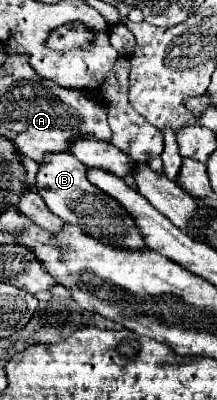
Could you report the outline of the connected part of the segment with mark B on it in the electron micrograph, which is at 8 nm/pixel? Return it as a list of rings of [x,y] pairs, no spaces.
[[[68,151],[46,153],[44,161],[40,163],[38,175],[36,175],[36,189],[40,197],[44,199],[46,207],[54,215],[58,215],[64,223],[76,223],[88,235],[104,243],[110,243],[122,249],[144,249],[146,243],[138,235],[130,215],[126,215],[126,211],[122,211],[122,207],[118,207],[118,203],[114,203],[114,199],[110,199],[104,191],[98,191],[98,187],[94,187],[86,179],[86,171],[88,167],[78,163],[78,159],[74,159],[74,155],[70,155]]]

